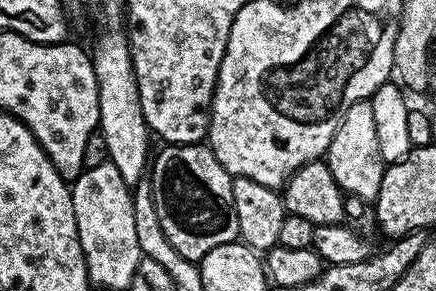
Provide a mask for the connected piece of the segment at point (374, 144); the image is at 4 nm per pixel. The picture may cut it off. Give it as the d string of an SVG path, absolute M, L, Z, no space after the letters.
M359 100L354 106L350 106L350 110L346 110L344 120L328 147L326 163L338 186L349 197L357 196L360 200L375 201L378 186L382 186L382 174L386 165L378 146L378 134L374 130L374 110L368 100Z

